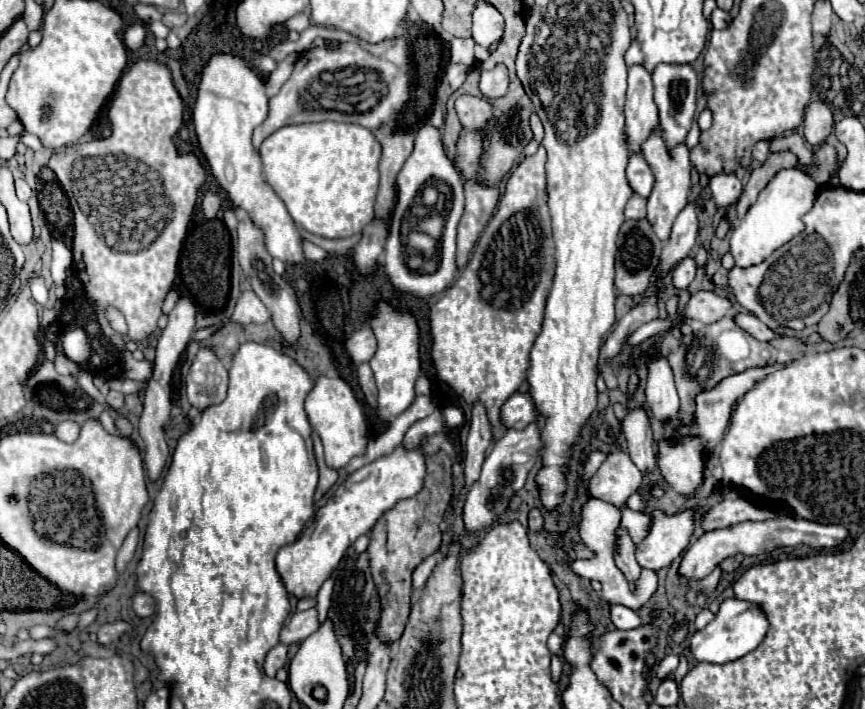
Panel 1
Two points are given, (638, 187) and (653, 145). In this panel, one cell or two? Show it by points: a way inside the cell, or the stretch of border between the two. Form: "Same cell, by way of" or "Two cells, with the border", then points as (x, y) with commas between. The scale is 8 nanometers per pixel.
Two cells, with the border (640, 150), (641, 153), (643, 153), (645, 161), (647, 161), (649, 167), (651, 167), (651, 171), (654, 175), (654, 185), (651, 194), (648, 198)

